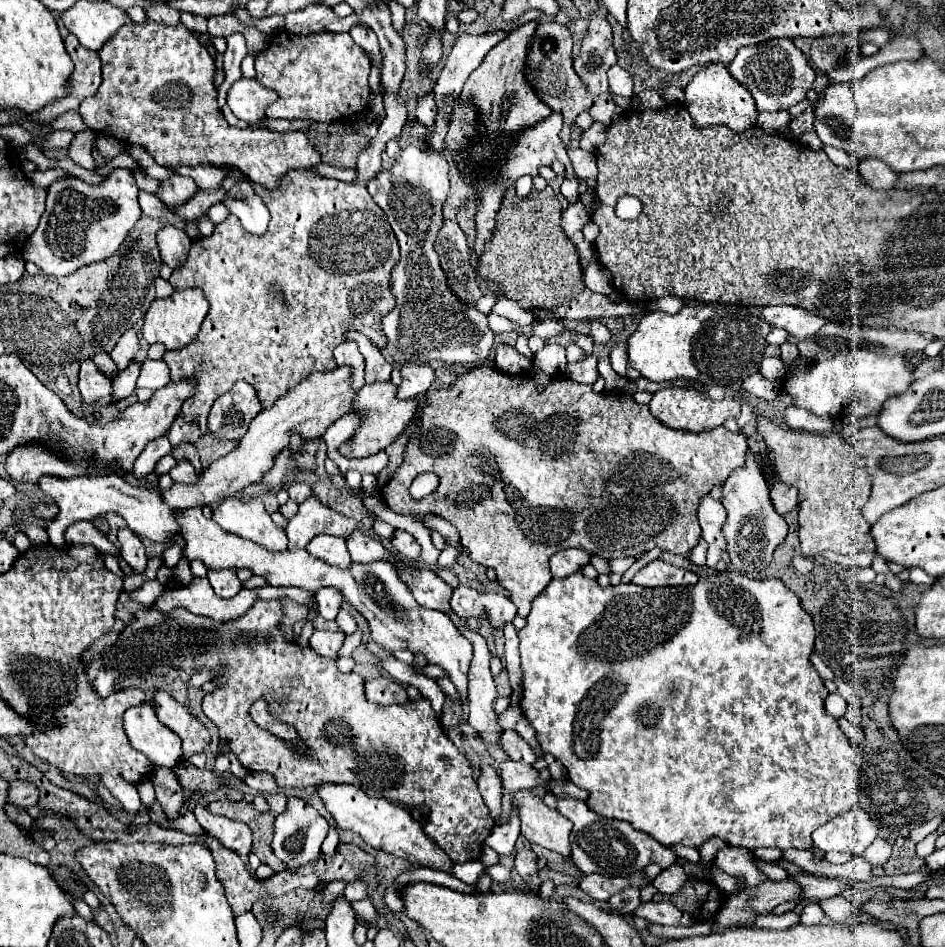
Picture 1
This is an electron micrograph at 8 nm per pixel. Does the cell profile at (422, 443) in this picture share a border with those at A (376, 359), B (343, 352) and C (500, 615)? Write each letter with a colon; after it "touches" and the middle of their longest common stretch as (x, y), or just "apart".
A: apart
B: apart
C: touches (513, 605)

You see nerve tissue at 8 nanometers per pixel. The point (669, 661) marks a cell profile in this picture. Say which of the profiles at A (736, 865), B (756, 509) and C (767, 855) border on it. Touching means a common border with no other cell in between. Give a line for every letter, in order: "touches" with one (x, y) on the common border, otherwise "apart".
A: touches (740, 846)
B: touches (744, 574)
C: touches (768, 847)

